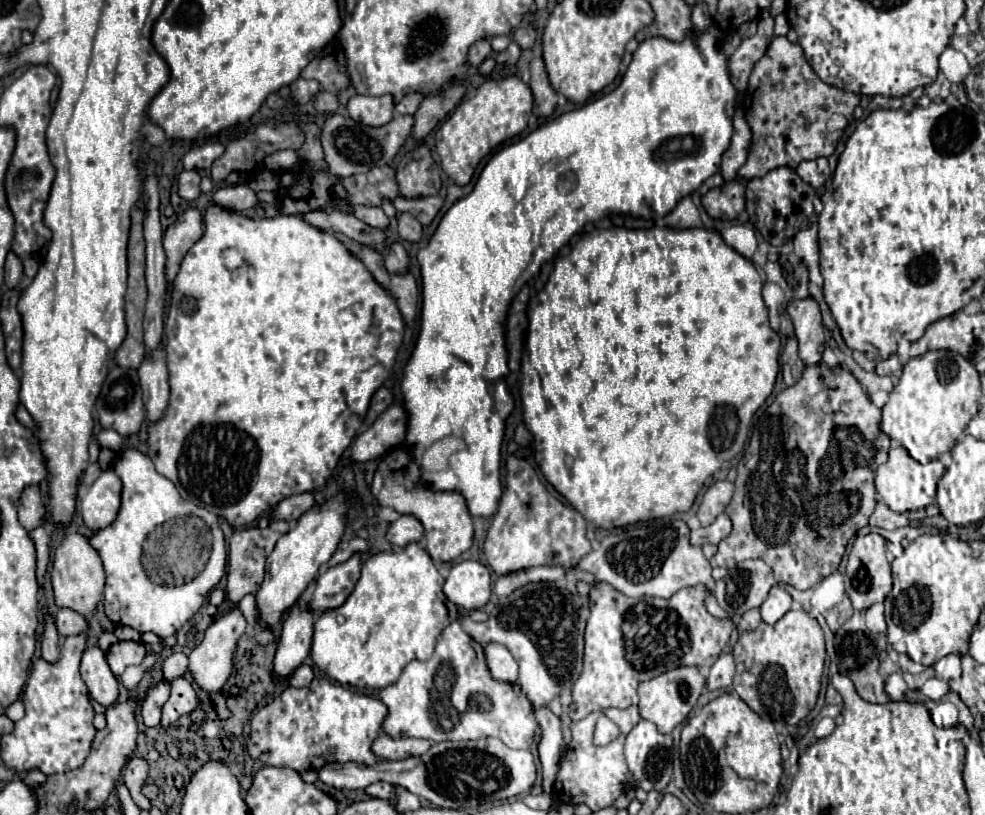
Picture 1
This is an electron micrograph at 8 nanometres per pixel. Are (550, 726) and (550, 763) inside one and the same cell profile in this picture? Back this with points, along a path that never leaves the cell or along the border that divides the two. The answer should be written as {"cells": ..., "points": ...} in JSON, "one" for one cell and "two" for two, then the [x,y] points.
{"cells":"one","points":[[551,745]]}

